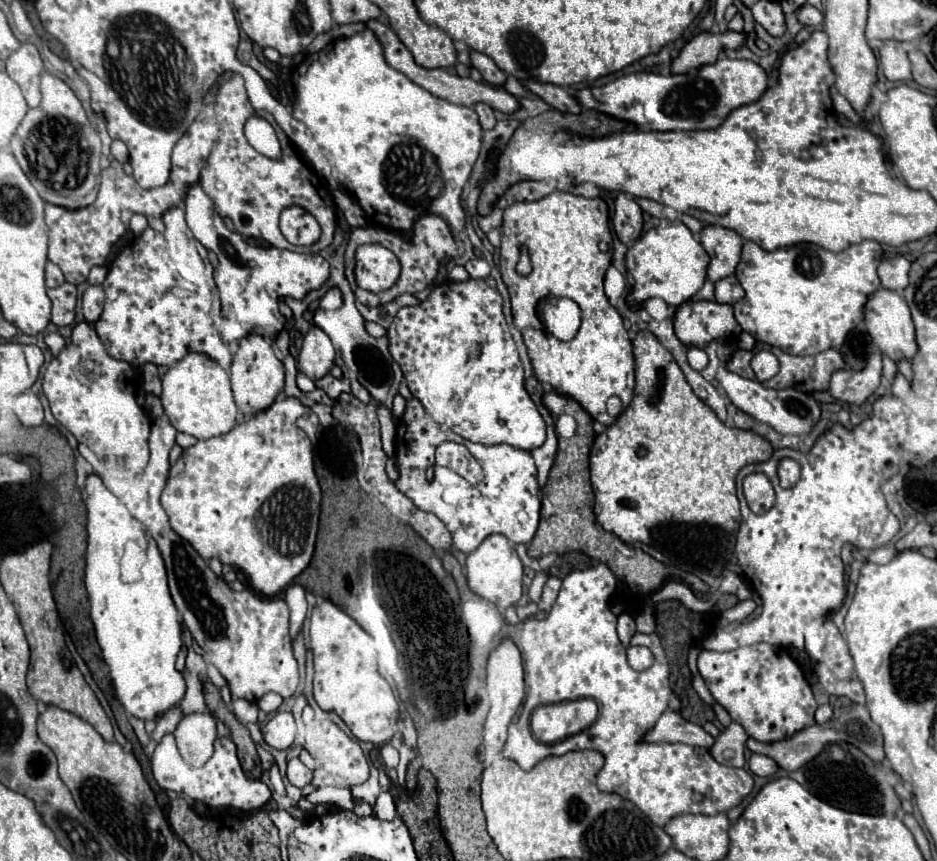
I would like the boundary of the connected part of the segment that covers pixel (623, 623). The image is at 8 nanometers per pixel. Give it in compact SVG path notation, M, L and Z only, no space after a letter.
M620 614L618 616L618 638L622 640L624 646L628 646L630 638L636 634L636 624L634 624L634 618L628 616L628 614Z

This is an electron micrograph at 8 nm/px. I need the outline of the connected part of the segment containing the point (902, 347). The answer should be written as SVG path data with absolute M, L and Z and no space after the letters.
M880 288L874 294L870 294L864 306L864 324L866 324L868 334L876 342L876 346L882 350L882 354L890 356L894 362L898 362L900 358L912 360L914 352L918 350L916 340L914 340L914 324L910 318L908 304L902 300L900 292Z

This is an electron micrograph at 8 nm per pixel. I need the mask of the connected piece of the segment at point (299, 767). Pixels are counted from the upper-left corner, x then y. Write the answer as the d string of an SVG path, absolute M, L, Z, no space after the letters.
M292 758L290 762L288 762L288 780L294 784L294 786L298 786L298 788L304 788L306 784L310 784L310 780L312 780L312 770L310 768L306 768L302 762L300 762L300 758Z

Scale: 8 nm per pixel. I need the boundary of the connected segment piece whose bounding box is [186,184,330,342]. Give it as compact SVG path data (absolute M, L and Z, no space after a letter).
M198 184L190 186L186 192L186 222L196 240L218 256L214 280L220 290L224 312L218 330L226 342L236 342L250 332L274 336L286 322L278 310L280 296L302 300L308 292L318 290L330 276L330 264L320 254L298 254L280 248L252 248L246 244L240 234L226 228L212 198Z

